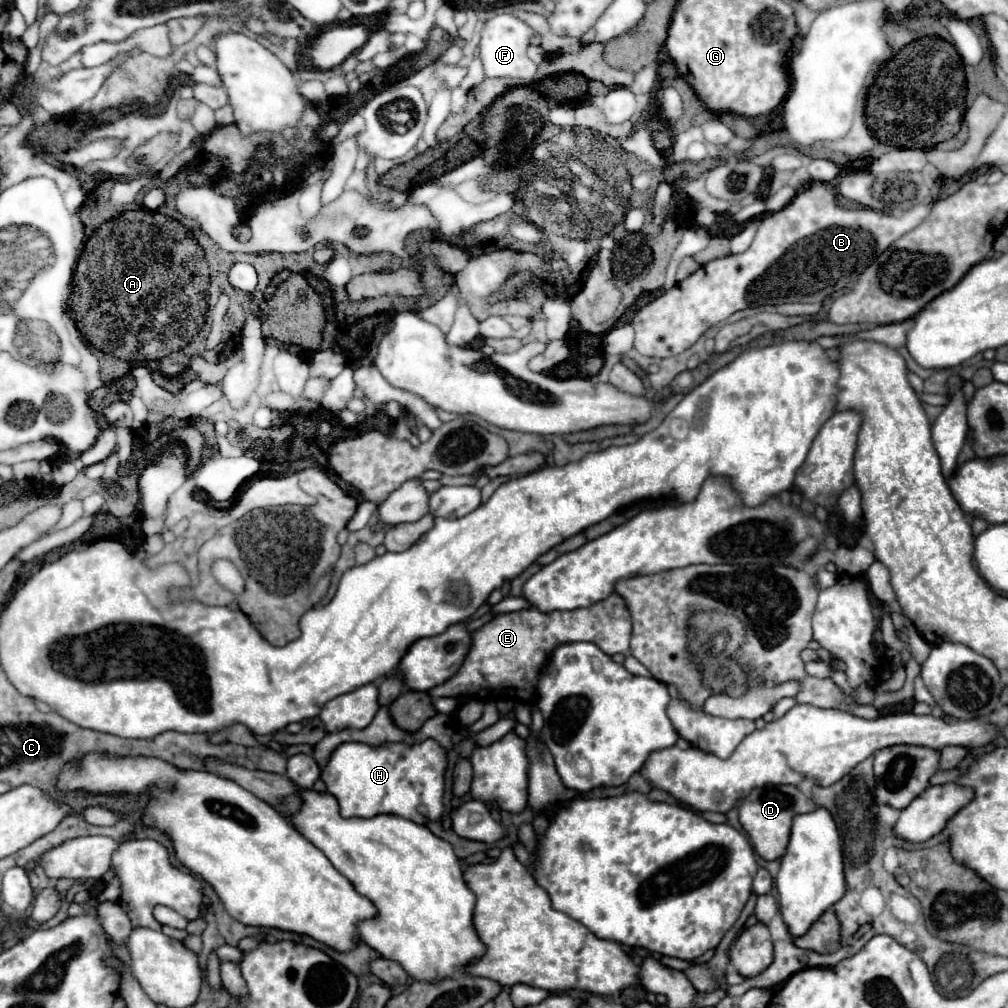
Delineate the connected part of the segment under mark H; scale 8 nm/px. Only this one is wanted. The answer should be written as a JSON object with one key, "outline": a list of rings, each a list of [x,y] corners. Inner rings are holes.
{"outline":[[[424,740],[414,746],[384,744],[378,748],[364,746],[362,742],[344,742],[336,746],[332,758],[322,768],[322,780],[326,790],[336,796],[344,818],[396,814],[426,824],[444,812],[444,770],[446,750],[434,740]]]}

